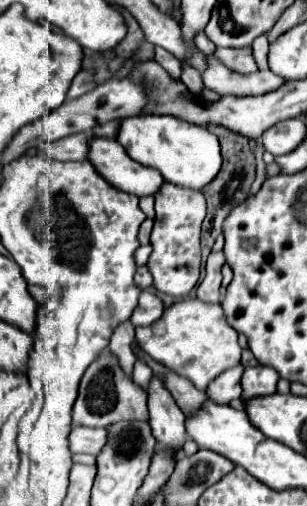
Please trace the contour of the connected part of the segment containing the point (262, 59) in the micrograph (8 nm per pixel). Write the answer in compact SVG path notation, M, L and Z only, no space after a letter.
M258 37L254 43L252 43L252 57L256 59L256 65L258 65L259 70L268 70L268 60L267 55L269 51L269 42L264 37Z

